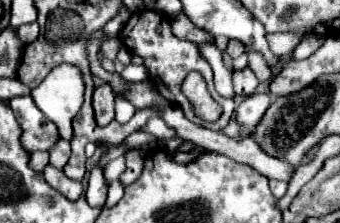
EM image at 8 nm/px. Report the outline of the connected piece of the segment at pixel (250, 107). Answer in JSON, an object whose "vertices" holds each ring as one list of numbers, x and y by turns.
{"vertices":[[254,93,246,97,236,109,238,125,246,127,248,131,254,131,254,125,262,121,268,107,270,107,270,93]]}

